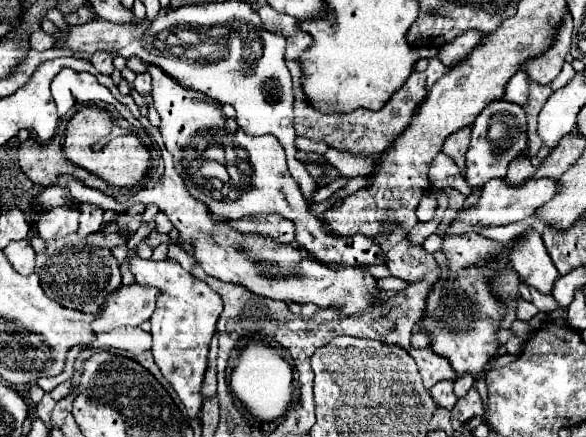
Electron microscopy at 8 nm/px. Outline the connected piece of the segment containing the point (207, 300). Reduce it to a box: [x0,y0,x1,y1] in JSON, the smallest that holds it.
[129,258,223,418]

